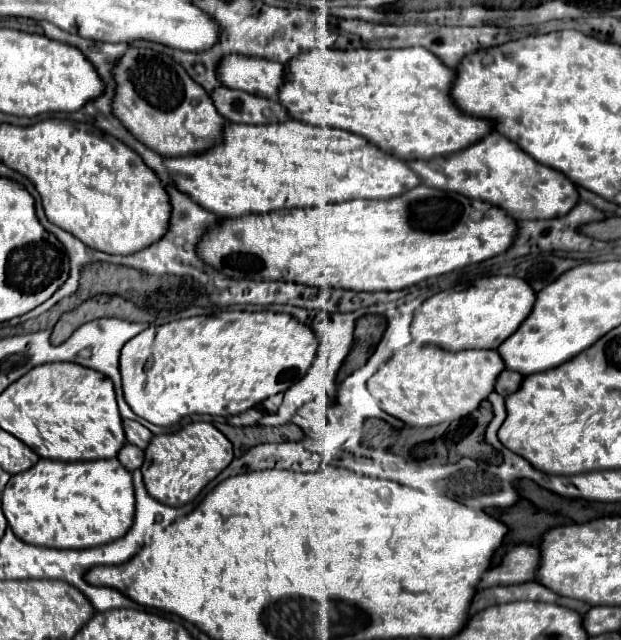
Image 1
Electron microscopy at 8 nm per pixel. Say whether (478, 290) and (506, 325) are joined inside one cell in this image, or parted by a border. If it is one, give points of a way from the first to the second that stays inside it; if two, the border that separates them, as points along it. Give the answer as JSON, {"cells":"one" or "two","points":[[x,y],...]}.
{"cells":"one","points":[[482,310],[505,324]]}

